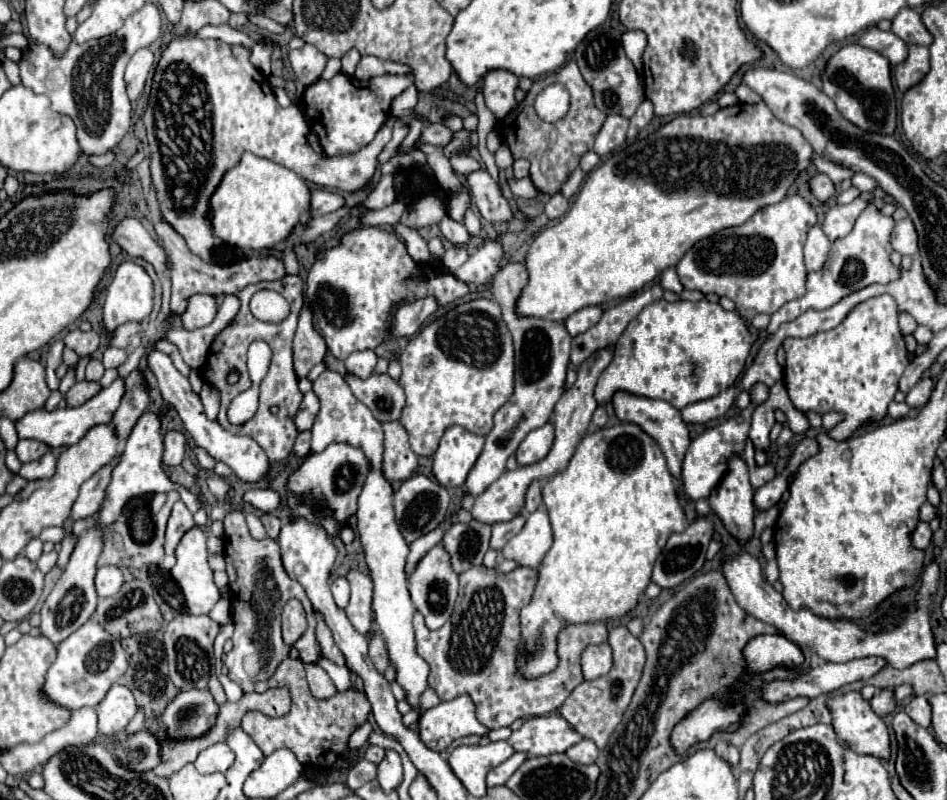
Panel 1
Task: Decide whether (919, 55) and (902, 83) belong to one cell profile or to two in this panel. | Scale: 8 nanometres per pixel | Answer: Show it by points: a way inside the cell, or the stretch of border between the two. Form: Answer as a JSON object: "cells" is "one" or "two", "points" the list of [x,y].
{"cells":"one","points":[[908,74]]}

